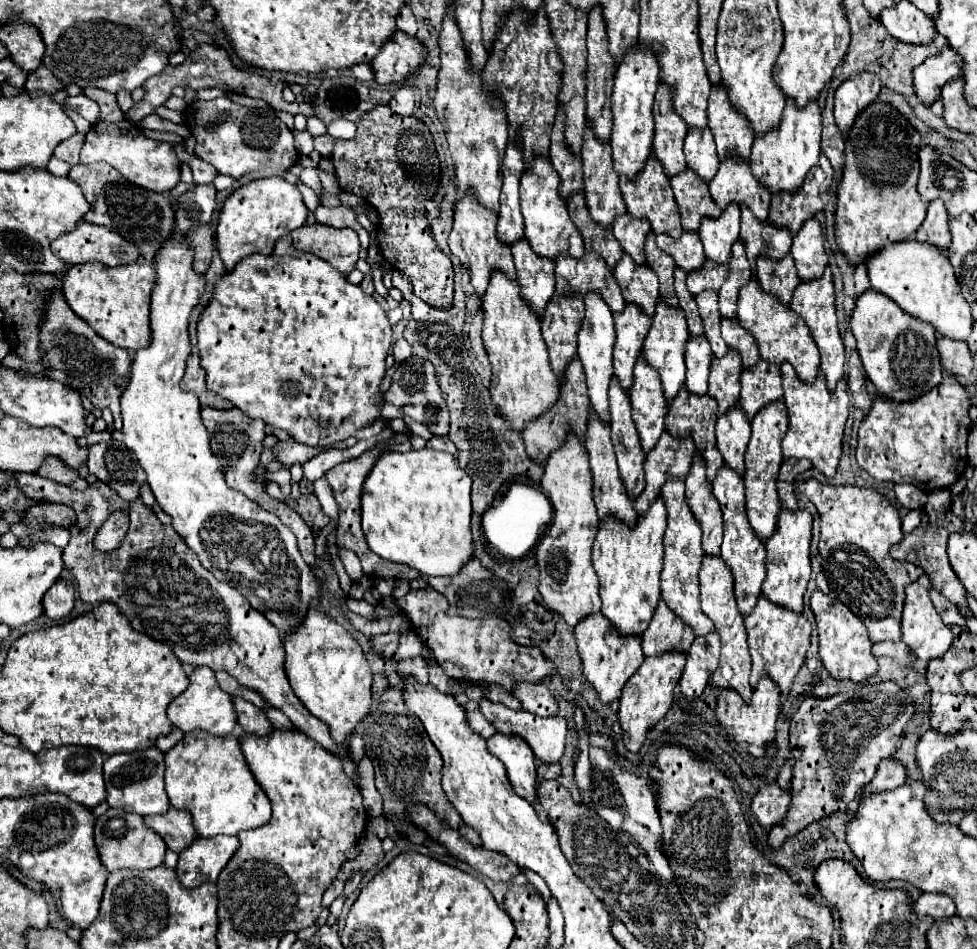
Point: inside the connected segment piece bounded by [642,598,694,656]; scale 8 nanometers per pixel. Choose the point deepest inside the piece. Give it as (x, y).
(666, 632)

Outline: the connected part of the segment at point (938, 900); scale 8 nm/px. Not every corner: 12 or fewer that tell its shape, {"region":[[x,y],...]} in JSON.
{"region":[[924,892],[914,912],[934,920],[956,914],[954,900],[940,892]]}

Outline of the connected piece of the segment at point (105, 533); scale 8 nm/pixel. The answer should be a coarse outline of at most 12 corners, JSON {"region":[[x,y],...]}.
{"region":[[126,510],[110,514],[94,542],[110,552],[120,544],[126,530]]}

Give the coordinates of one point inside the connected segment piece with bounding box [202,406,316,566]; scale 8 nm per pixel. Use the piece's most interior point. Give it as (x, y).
(238, 440)

